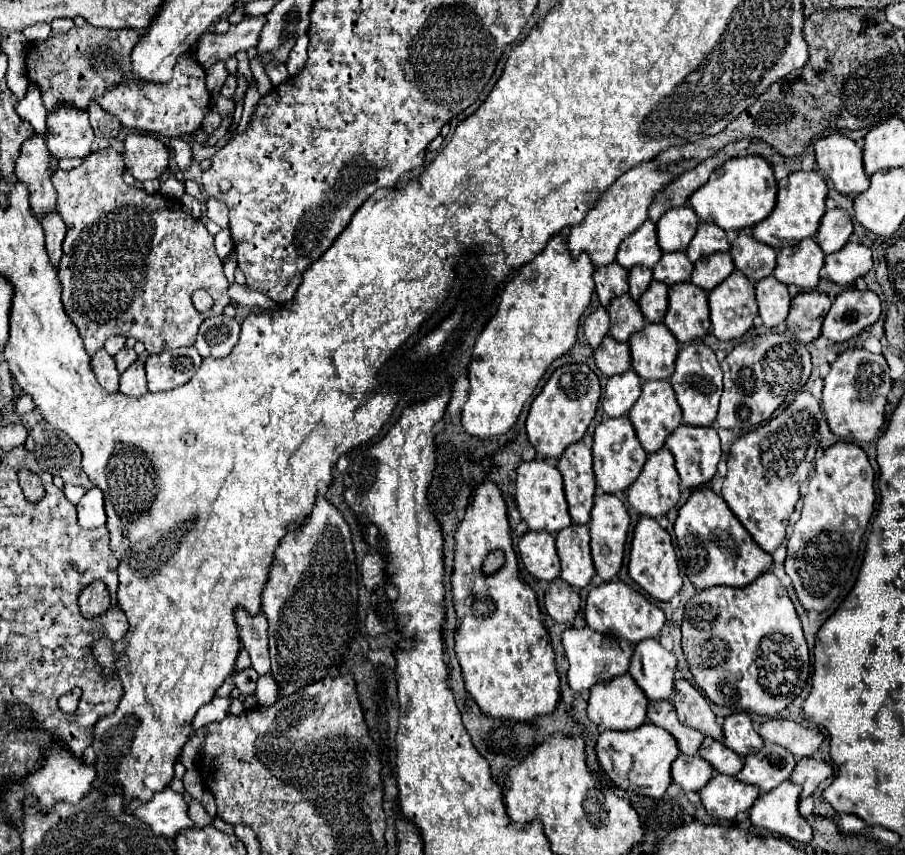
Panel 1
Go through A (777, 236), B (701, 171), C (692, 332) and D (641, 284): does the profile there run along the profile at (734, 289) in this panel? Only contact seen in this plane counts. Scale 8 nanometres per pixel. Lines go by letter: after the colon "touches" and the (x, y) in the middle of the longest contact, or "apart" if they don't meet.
A: apart
B: apart
C: touches (709, 311)
D: apart

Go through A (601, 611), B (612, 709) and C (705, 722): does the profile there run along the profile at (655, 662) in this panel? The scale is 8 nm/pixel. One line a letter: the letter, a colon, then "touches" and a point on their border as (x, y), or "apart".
A: touches (646, 638)
B: touches (637, 685)
C: touches (673, 689)

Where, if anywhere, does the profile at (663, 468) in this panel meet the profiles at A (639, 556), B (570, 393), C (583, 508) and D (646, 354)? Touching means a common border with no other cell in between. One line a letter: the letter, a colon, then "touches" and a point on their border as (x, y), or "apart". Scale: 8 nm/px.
A: touches (648, 516)
B: apart
C: apart
D: apart

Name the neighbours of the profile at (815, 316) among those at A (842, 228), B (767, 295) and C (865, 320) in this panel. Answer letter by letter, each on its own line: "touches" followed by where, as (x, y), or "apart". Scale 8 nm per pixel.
A: apart
B: touches (788, 311)
C: touches (824, 317)

